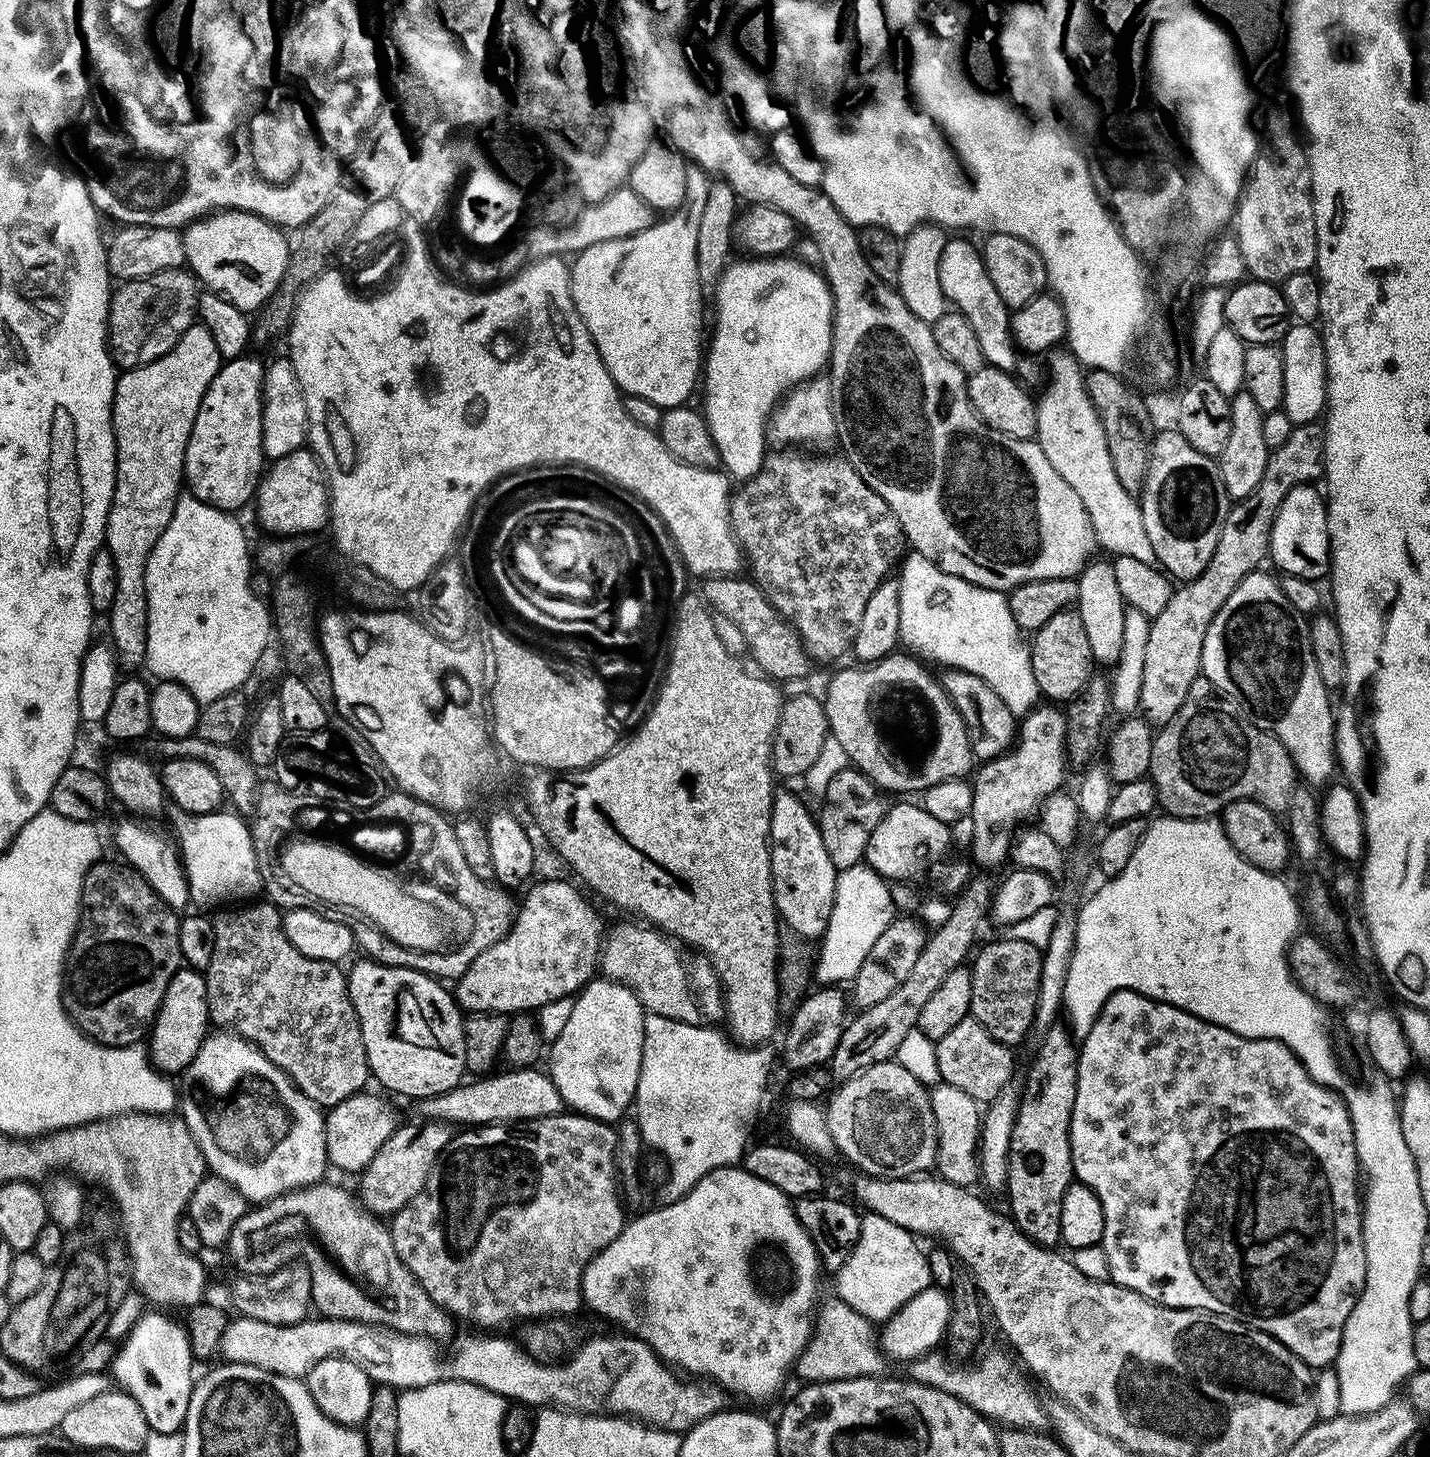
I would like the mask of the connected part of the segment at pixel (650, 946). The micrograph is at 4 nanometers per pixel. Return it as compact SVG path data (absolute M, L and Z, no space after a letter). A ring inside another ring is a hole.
M620 924L605 935L600 949L599 971L607 979L627 986L639 998L645 1013L687 1024L710 1026L723 1021L726 996L715 971L704 963L698 965L691 976L683 954L668 941L671 939L655 927L640 924Z

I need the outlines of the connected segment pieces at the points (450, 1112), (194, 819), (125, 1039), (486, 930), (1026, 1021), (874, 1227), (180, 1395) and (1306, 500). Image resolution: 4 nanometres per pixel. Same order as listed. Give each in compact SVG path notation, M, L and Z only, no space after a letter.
M521 1067L519 1070L497 1071L487 1078L476 1078L473 1084L467 1082L451 1088L441 1096L430 1096L423 1101L420 1112L425 1121L443 1121L451 1126L483 1126L486 1124L511 1124L522 1120L537 1120L543 1116L555 1116L561 1111L562 1101L554 1082L547 1071L536 1072L535 1067Z
M232 810L224 811L185 815L180 818L184 820L176 824L176 832L180 835L178 856L188 880L188 899L193 905L197 904L200 910L219 909L221 906L247 901L252 898L247 896L260 892L262 888L262 873L256 861L256 844L252 841L251 830L244 825L245 817Z
M101 859L84 875L80 921L76 924L64 966L64 1009L69 1018L91 1040L112 1048L139 1044L149 1035L150 1025L164 1001L166 986L170 986L170 978L182 967L178 950L181 917L148 885L141 872L127 863L119 863Z
M395 790L396 792L389 791L385 793L383 802L379 807L378 813L389 820L399 825L409 828L409 836L407 843L407 853L412 859L421 860L422 868L426 872L430 872L429 879L431 883L442 890L447 890L448 894L456 901L468 908L472 914L472 932L470 936L460 945L456 950L448 948L444 950L444 972L436 972L433 977L446 982L454 982L458 980L462 974L470 968L470 964L474 962L474 959L478 958L479 954L494 943L500 941L512 928L512 923L515 920L516 902L513 902L511 896L513 896L503 885L496 882L484 881L471 870L467 865L466 858L462 855L462 849L459 847L458 838L455 837L453 821L439 808L430 806L429 803L422 802L416 796L412 796L403 790Z
M999 938L992 940L971 961L972 1010L971 1019L982 1022L998 1042L1017 1046L1033 1031L1038 1006L1039 980L1042 978L1041 949L1030 942Z
M863 1213L860 1220L858 1242L852 1247L846 1262L836 1273L837 1297L846 1302L852 1310L875 1324L882 1324L892 1317L910 1298L916 1297L922 1290L931 1287L932 1275L929 1270L927 1253L915 1241L915 1235L908 1229L873 1213Z
M160 1310L145 1311L117 1347L110 1365L111 1379L142 1406L149 1429L162 1434L183 1429L194 1383L194 1357L185 1325L168 1316Z
M1299 486L1286 494L1273 522L1270 560L1281 568L1281 573L1316 582L1319 576L1329 575L1330 545L1326 500L1314 488Z

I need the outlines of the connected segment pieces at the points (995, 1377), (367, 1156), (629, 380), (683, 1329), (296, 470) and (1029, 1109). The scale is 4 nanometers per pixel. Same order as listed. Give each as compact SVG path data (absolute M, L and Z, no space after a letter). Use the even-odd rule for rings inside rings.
M992 1348L989 1352L982 1353L974 1366L960 1366L943 1360L938 1354L939 1351L933 1350L928 1355L911 1361L907 1365L907 1375L914 1378L917 1384L938 1388L952 1397L965 1400L975 1412L997 1425L1047 1429L1050 1421L1045 1405L1040 1405L1035 1390L1028 1385L1029 1377L1022 1371L1021 1365L1007 1351L1005 1352L1000 1348Z
M357 1094L338 1102L333 1108L327 1109L324 1118L324 1133L326 1134L326 1154L329 1165L333 1169L341 1168L344 1172L355 1172L360 1174L368 1167L372 1158L380 1151L382 1144L390 1138L391 1134L398 1127L398 1120L392 1112L387 1112L378 1101L372 1096Z
M661 219L653 224L651 228L644 232L634 233L632 236L618 237L616 240L599 241L590 245L579 255L575 257L576 265L571 265L572 277L572 296L576 303L577 310L585 324L588 327L588 333L596 342L596 349L616 387L621 393L637 396L640 400L649 400L652 404L657 404L660 410L679 408L689 403L688 395L692 391L697 391L698 381L702 376L702 348L700 352L700 343L705 343L706 332L704 336L704 296L700 293L700 280L702 273L700 263L696 261L696 239L692 236L692 224L684 224L684 220Z
M727 1167L714 1169L714 1171L706 1174L686 1195L680 1200L672 1203L661 1203L653 1212L644 1212L637 1220L629 1219L625 1223L624 1229L618 1234L618 1238L614 1238L614 1242L610 1242L610 1246L606 1246L600 1251L584 1268L584 1277L582 1278L582 1290L584 1292L584 1304L587 1307L592 1307L600 1316L605 1316L608 1320L613 1320L616 1324L621 1324L625 1333L638 1337L639 1340L644 1340L654 1351L658 1353L661 1360L673 1369L679 1370L681 1373L687 1374L692 1378L707 1378L711 1383L720 1385L725 1393L736 1396L745 1396L748 1400L768 1400L780 1387L784 1384L784 1379L787 1378L788 1372L793 1371L797 1358L802 1354L802 1350L806 1346L806 1342L812 1336L812 1325L814 1323L814 1313L818 1308L820 1296L820 1276L822 1277L822 1265L820 1263L820 1255L816 1252L814 1242L810 1238L810 1234L800 1224L800 1219L796 1217L796 1209L793 1201L784 1192L779 1192L774 1186L770 1186L770 1182L762 1182L762 1178L754 1178L754 1174L745 1172L743 1167Z
M303 446L294 453L271 461L256 490L255 508L261 526L268 532L277 532L277 537L319 533L323 524L325 527L325 517L329 515L329 489L315 453Z
M1053 1026L1043 1033L1042 1039L1044 1041L1032 1060L1026 1084L1022 1086L1019 1110L1016 1112L1014 1130L1011 1131L1006 1191L1010 1196L1010 1215L1021 1232L1026 1233L1036 1243L1052 1248L1061 1241L1061 1202L1075 1179L1069 1124L1073 1116L1074 1097L1077 1094L1078 1048L1067 1027Z

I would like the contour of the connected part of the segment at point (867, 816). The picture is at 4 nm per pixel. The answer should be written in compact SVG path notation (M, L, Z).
M845 766L822 793L824 805L820 812L818 808L818 823L822 842L826 842L826 854L830 854L836 869L855 868L867 857L870 834L874 834L874 826L882 822L886 811L884 799L885 793L875 782L851 766Z

